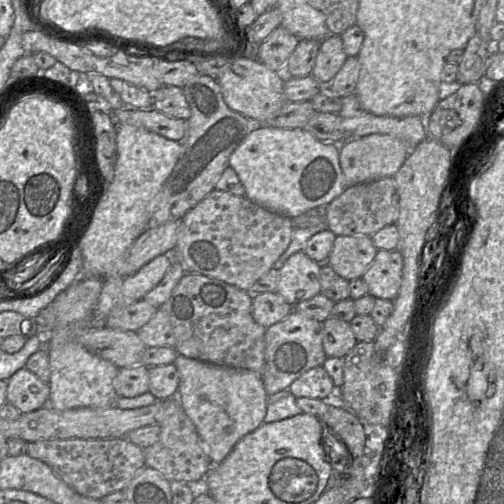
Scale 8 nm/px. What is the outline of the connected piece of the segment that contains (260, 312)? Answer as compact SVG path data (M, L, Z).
M264 292L252 296L253 319L264 328L268 328L285 319L293 306L276 292Z

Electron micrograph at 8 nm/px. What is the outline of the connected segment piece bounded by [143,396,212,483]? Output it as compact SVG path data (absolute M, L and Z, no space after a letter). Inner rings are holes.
M177 396L162 402L164 419L158 424L161 432L156 443L143 449L145 465L159 471L169 482L177 480L196 483L205 479L212 465L195 425L185 413Z

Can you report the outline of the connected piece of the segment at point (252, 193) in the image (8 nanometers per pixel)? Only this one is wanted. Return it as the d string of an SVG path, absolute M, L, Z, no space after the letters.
M253 124L252 129L230 155L228 166L238 175L245 188L245 196L250 201L291 219L314 207L327 206L347 188L340 167L339 149L338 144L322 142L305 129L282 129Z

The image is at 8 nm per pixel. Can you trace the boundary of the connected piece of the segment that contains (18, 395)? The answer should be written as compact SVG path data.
M25 367L7 380L7 403L15 406L22 414L48 406L49 394L49 385Z

